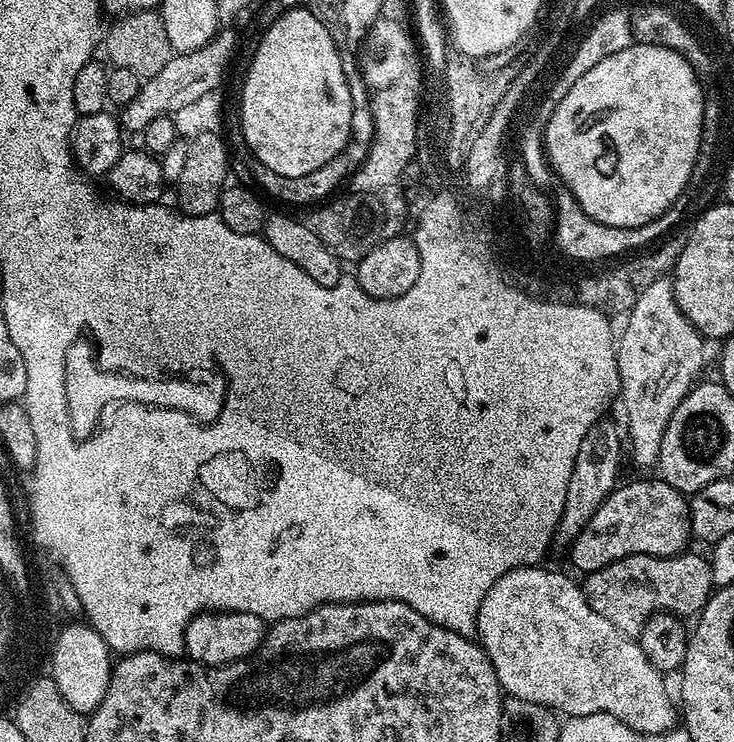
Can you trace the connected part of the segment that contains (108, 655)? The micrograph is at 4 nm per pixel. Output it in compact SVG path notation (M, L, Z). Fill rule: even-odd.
M87 623L72 624L64 628L55 637L54 672L60 675L60 691L62 698L74 711L91 714L106 698L108 683L112 677L114 656L107 642L99 636L95 628Z

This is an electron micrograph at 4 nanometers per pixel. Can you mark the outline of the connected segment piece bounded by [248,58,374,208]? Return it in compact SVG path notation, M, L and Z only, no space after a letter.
M348 58L344 60L344 72L348 76L348 89L350 90L350 102L352 103L352 132L348 136L346 146L337 156L330 158L330 162L326 162L322 166L318 166L318 170L310 170L310 174L302 174L298 178L274 174L274 170L270 170L270 166L266 166L254 158L249 159L248 172L256 179L257 185L255 184L255 187L265 197L273 196L274 199L281 200L284 204L297 204L300 208L306 207L307 204L312 204L311 206L319 205L321 202L327 201L351 177L352 173L364 163L374 138L372 92L370 91L370 84L361 76L361 69L355 59L350 60Z

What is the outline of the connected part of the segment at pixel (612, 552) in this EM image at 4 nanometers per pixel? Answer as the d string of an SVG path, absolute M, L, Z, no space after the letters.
M659 478L621 483L606 497L602 506L598 506L594 518L586 522L584 529L572 541L573 566L580 574L587 574L627 556L681 555L689 547L688 540L693 539L688 501L685 493Z

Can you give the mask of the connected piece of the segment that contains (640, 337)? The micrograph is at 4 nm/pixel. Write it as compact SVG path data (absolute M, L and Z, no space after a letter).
M665 278L663 280L655 280L650 282L650 286L646 286L646 290L642 290L640 295L636 297L636 305L633 306L632 311L627 313L626 320L628 325L624 328L624 333L619 333L618 336L618 347L616 349L616 369L620 375L620 390L618 393L619 399L624 399L624 412L628 415L628 432L626 428L626 436L632 439L632 460L640 468L652 468L657 467L660 458L660 443L662 442L662 434L666 430L666 426L670 422L670 418L674 414L676 407L681 404L685 396L692 391L694 385L697 383L700 371L704 368L704 344L706 345L705 337L700 335L700 331L688 321L687 318L682 314L682 310L678 306L676 301L676 295L672 289L671 279Z

